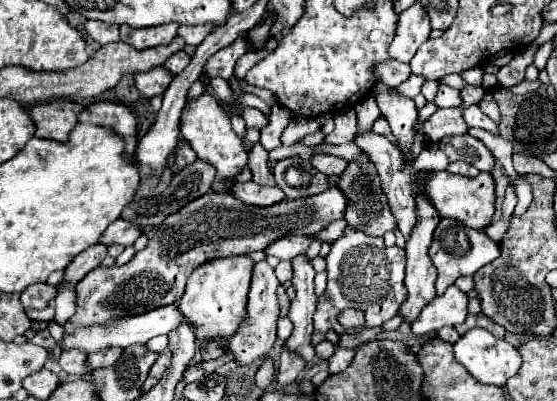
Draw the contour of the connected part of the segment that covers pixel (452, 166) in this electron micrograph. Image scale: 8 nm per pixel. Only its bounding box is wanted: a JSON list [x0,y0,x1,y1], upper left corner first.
[447,161,479,177]

